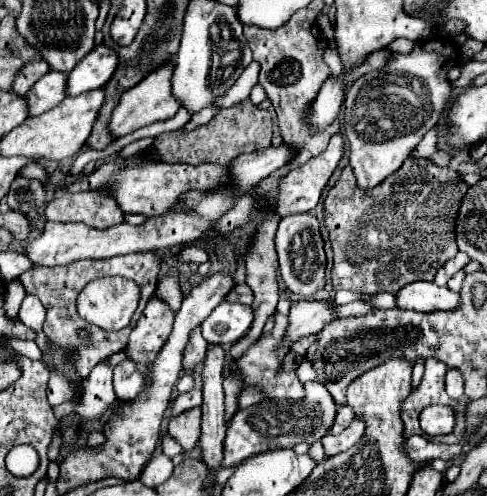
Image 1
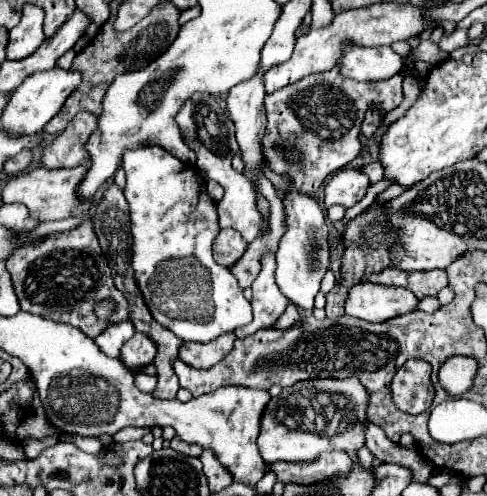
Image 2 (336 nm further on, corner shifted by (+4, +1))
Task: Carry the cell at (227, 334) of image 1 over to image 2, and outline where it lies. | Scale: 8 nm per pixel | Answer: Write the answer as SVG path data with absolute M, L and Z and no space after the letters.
M148 146L130 150L124 154L122 168L126 172L124 196L130 206L130 232L132 232L132 268L136 274L138 288L152 318L164 328L172 330L180 340L188 342L210 342L220 334L234 332L252 320L250 302L244 298L232 272L212 258L212 242L220 232L216 202L208 196L206 182L194 166L180 162L160 146Z

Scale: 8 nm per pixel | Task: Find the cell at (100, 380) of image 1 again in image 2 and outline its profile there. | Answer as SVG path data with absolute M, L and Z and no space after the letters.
M124 320L124 322L116 322L116 324L110 324L102 334L98 334L94 338L94 342L102 348L104 354L112 356L112 358L118 358L120 354L120 348L126 340L130 340L134 334L134 326L130 320Z

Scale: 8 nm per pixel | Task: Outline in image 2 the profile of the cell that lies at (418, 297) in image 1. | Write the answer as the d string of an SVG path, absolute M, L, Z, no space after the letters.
M360 282L348 290L348 298L346 298L344 308L346 308L348 316L354 316L354 318L360 318L366 322L386 322L388 318L396 318L400 314L408 314L408 312L416 310L416 304L418 304L418 300L414 298L414 294L410 290Z

